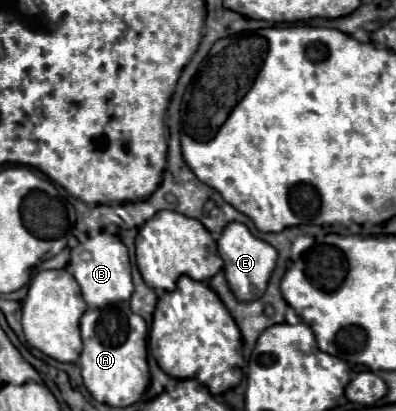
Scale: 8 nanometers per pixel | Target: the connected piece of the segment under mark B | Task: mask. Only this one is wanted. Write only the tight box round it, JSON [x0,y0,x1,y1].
[67,231,133,307]

